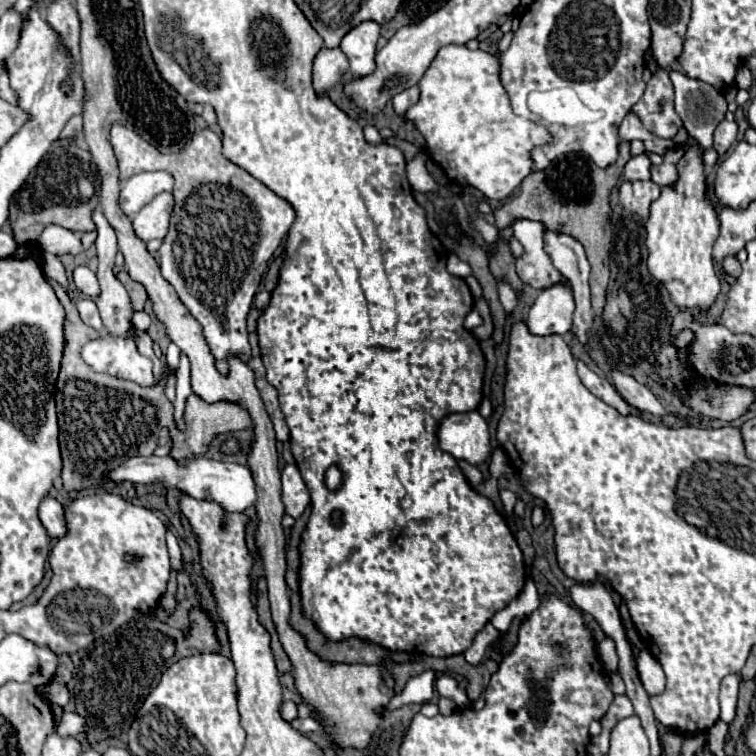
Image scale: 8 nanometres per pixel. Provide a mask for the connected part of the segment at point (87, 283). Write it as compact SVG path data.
M77 267L73 271L73 283L75 287L85 293L87 297L97 297L99 295L99 281L97 275L89 267Z

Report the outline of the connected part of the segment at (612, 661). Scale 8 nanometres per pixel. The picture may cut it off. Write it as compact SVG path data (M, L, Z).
M603 639L599 645L599 659L601 663L611 671L611 673L617 673L617 649L615 649L615 643L611 639Z

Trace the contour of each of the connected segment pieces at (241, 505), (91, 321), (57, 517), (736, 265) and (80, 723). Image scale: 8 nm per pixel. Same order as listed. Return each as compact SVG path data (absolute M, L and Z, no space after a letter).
M133 457L127 459L123 465L107 469L103 479L109 479L113 483L141 483L141 485L163 485L165 489L177 489L187 493L193 499L215 499L225 511L245 511L255 505L257 495L255 495L255 481L251 477L251 471L245 465L237 463L223 463L223 461L213 461L207 457L193 457L187 459L185 463L175 461L173 457Z
M91 299L77 301L77 311L79 311L79 315L81 315L85 325L89 325L89 327L93 327L97 331L103 331L103 323L101 323L101 317L99 317L95 301L91 301Z
M47 497L41 507L39 507L39 519L43 527L47 529L51 539L61 539L67 535L67 521L65 521L65 511L59 501L53 497Z
M725 257L723 263L721 263L721 267L723 267L723 271L725 271L727 275L731 275L731 277L739 277L739 275L741 275L741 263L739 263L735 257Z
M65 713L63 715L63 721L61 721L61 725L59 725L59 735L61 737L67 737L67 735L79 735L79 733L83 733L83 729L85 729L85 721L87 719L83 719L81 715L77 715L77 713Z

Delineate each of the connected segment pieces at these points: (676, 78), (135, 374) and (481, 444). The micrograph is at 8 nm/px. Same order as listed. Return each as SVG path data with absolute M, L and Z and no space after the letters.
M667 69L667 73L675 85L675 109L681 117L685 129L697 141L701 151L711 149L713 147L713 131L715 131L717 123L721 123L725 119L725 113L727 113L727 101L723 97L723 93L719 93L717 89L713 89L711 85L707 85L703 81L687 79L683 73L679 73L675 69Z
M133 329L127 337L103 331L99 339L89 341L81 351L83 361L97 373L107 373L119 379L129 379L141 387L155 385L153 363L137 351Z
M477 411L445 415L437 425L437 441L445 453L471 465L483 463L491 453L489 427Z

